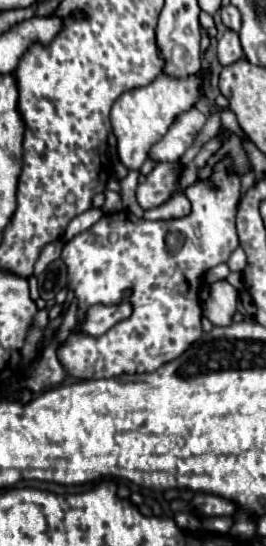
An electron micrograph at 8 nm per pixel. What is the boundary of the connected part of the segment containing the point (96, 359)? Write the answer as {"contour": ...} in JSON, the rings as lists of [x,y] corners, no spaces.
{"contour":[[[224,156],[214,164],[208,180],[198,180],[186,188],[186,196],[192,204],[190,214],[174,220],[144,220],[134,216],[128,210],[116,214],[104,214],[90,230],[74,236],[66,242],[62,250],[62,260],[68,266],[68,286],[78,298],[78,316],[92,304],[116,304],[122,300],[126,290],[132,290],[134,312],[130,320],[116,324],[106,336],[98,340],[90,336],[72,334],[64,348],[58,348],[58,360],[68,370],[70,376],[80,380],[90,378],[110,378],[120,374],[142,374],[154,372],[162,364],[178,358],[198,336],[202,334],[200,318],[202,308],[198,304],[198,288],[202,276],[220,262],[226,262],[228,256],[236,250],[236,208],[242,200],[240,174],[234,170],[230,156]]]}

